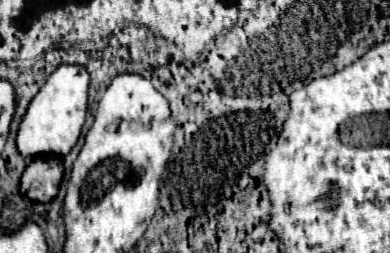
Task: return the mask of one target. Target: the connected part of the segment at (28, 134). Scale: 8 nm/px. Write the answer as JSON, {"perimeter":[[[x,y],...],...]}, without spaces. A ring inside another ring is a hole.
{"perimeter":[[[61,65],[51,73],[51,77],[45,81],[45,85],[29,103],[27,113],[19,123],[17,151],[23,157],[27,159],[47,157],[47,155],[63,157],[71,151],[85,123],[87,85],[89,85],[89,73],[79,65]]]}

